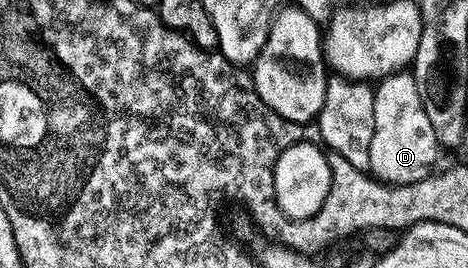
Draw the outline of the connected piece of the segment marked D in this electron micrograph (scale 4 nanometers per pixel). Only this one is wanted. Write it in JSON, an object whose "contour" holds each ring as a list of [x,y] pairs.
{"contour":[[[407,70],[397,71],[379,80],[374,90],[374,137],[370,137],[368,171],[381,183],[389,185],[422,181],[433,174],[437,166],[436,154],[441,154],[442,148],[434,137],[430,117],[426,117],[414,77]]]}

